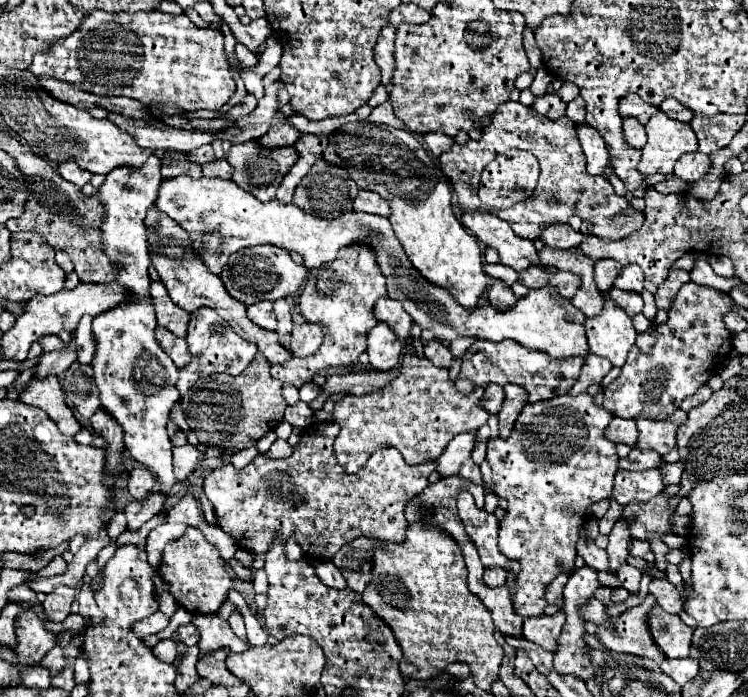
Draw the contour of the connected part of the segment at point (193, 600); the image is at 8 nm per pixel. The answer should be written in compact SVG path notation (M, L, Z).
M187 527L183 537L165 545L159 571L163 579L171 585L169 591L175 597L175 601L193 615L217 613L221 603L227 599L227 591L233 587L231 577L223 567L221 555L197 527Z

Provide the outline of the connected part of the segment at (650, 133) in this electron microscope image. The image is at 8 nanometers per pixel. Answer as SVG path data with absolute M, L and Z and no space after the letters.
M659 109L647 123L647 145L643 147L641 173L671 175L675 161L691 151L697 151L697 137L689 123L665 117Z

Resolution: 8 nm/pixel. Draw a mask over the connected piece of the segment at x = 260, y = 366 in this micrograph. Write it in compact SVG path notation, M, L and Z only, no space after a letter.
M259 351L245 373L237 377L225 373L203 377L185 397L181 397L185 419L191 431L197 433L199 443L233 451L243 447L247 441L257 441L283 421L287 403L281 395L281 383L269 375L269 369L271 363Z

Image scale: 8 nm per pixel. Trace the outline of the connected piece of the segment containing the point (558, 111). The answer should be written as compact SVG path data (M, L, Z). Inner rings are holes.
M547 93L547 95L541 95L541 97L535 97L533 105L531 105L537 113L549 117L549 119L559 119L565 115L565 103L559 99L559 95L555 93Z

